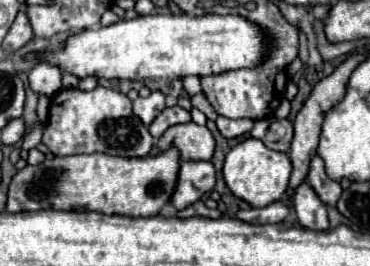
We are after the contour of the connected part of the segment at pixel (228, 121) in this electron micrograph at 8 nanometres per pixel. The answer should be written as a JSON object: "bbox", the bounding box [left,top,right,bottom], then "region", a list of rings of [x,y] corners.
{"bbox":[216,116,254,138],"region":[[[224,116],[216,118],[216,128],[220,130],[220,134],[224,138],[242,136],[242,134],[250,132],[252,126],[254,126],[254,122],[250,118],[242,118],[242,120],[232,120],[232,118],[224,118]]]}

